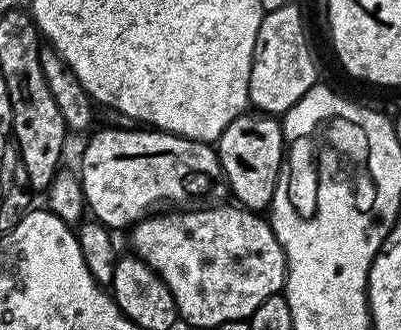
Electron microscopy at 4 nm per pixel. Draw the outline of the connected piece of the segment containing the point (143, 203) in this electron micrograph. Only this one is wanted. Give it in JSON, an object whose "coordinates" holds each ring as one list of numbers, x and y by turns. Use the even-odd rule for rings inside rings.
{"coordinates":[[108,127,99,129,92,134,93,138,90,136,85,142,79,180,88,212,106,229,128,230,142,217,150,216,151,211,160,206,157,205,160,201,165,207,208,207,226,200,229,185,225,181,225,172,212,144,177,137,173,133,162,133,161,130,152,127,138,127,133,130]]}

